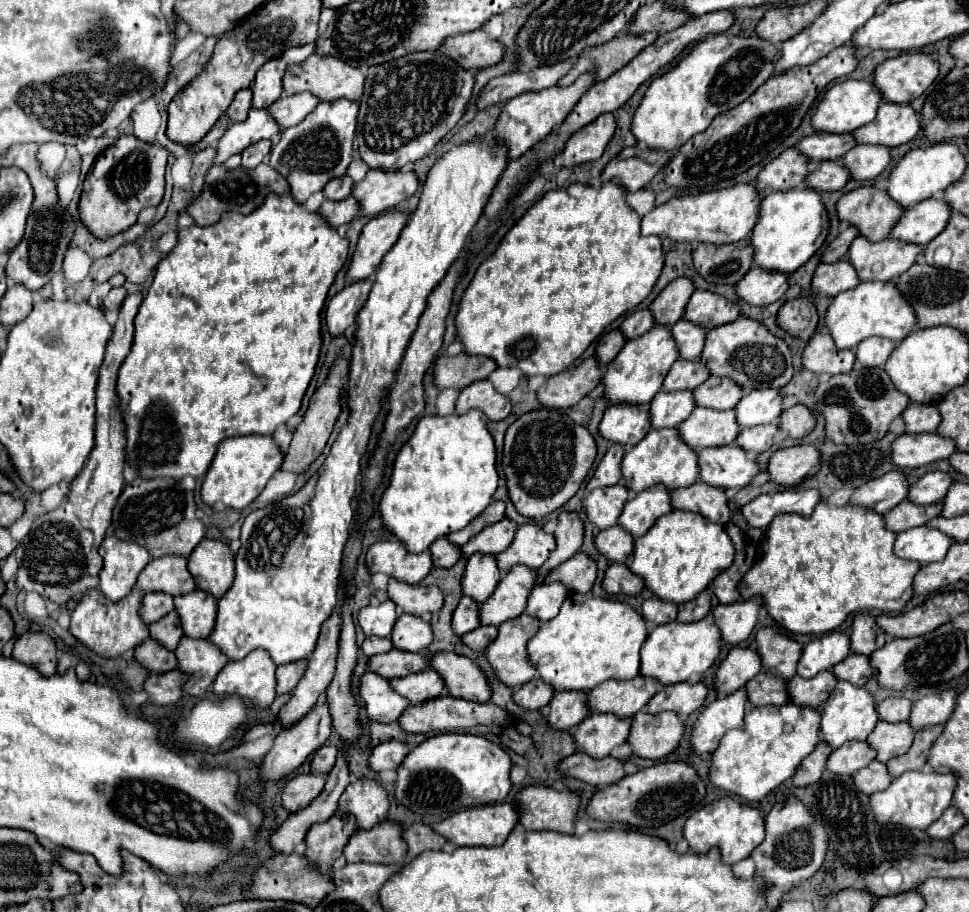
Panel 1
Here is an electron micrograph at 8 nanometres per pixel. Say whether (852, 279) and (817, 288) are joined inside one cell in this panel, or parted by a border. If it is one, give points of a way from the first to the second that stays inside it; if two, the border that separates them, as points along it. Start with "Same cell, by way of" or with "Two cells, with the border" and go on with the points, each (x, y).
Same cell, by way of (835, 288)

